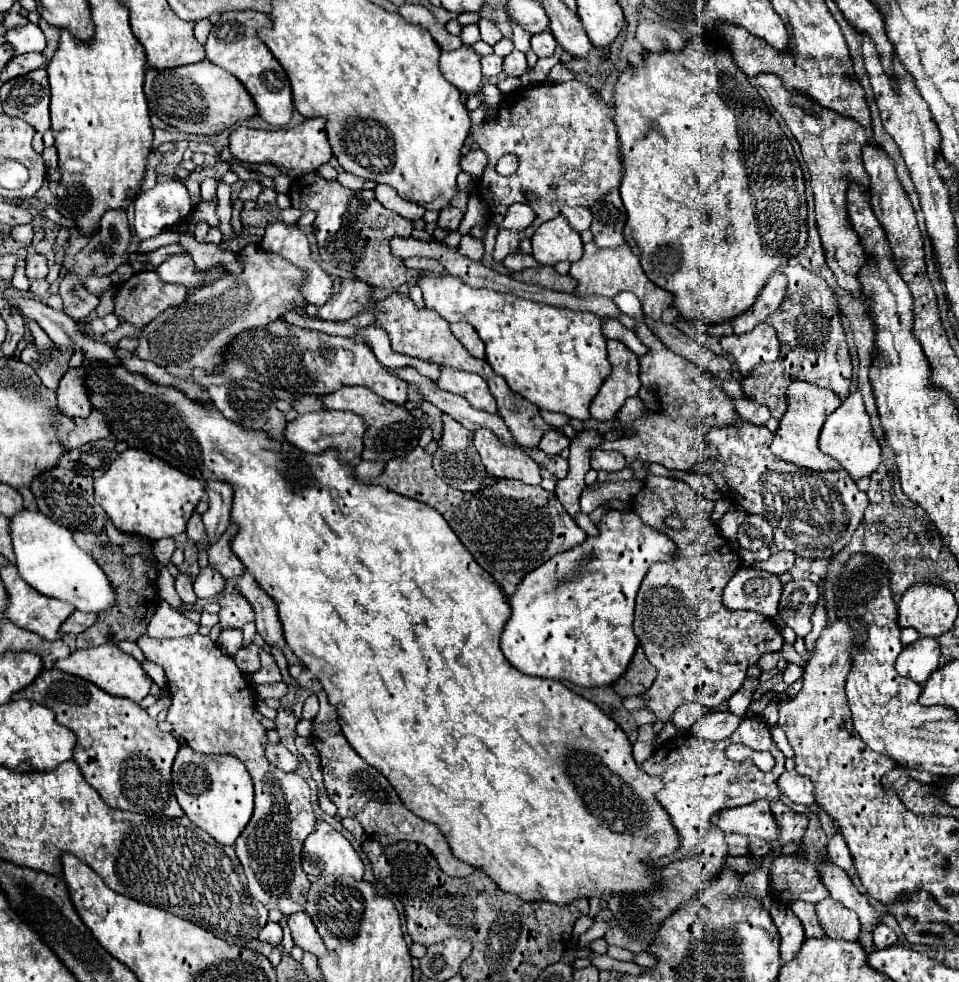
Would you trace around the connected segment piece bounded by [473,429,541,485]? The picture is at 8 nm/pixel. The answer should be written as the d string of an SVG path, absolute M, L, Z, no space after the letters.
M489 429L475 431L473 439L485 471L497 479L519 479L527 485L539 485L539 465L519 447L505 447Z

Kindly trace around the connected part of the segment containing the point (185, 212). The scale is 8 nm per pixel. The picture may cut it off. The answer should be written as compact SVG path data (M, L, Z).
M179 179L157 183L135 199L135 235L149 239L191 217L191 201Z

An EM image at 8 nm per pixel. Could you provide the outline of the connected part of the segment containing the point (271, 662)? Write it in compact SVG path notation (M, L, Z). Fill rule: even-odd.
M261 651L261 669L253 673L253 681L255 683L279 683L281 681L281 671L271 653Z

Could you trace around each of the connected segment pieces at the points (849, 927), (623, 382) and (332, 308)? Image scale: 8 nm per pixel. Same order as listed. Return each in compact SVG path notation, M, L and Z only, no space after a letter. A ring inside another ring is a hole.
M825 897L823 901L815 903L815 909L827 937L853 939L853 941L857 939L861 929L859 917L851 909L847 909L843 903L835 901L833 897Z
M609 339L607 349L611 375L591 403L591 417L597 421L615 419L621 405L639 391L639 357L617 339Z
M343 279L341 291L333 295L317 313L319 319L327 321L345 321L363 311L367 311L375 301L369 297L369 285L363 281Z

